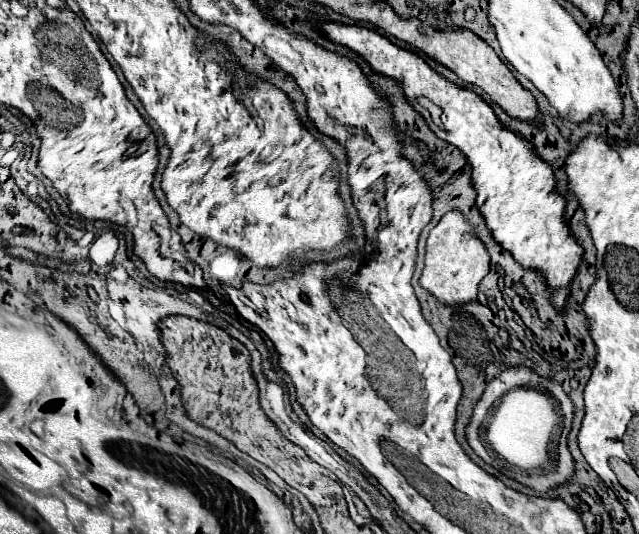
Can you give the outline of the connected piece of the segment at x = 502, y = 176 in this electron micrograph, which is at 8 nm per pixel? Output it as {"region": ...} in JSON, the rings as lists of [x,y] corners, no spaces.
{"region":[[[315,22],[315,30],[333,44],[341,44],[365,58],[373,72],[397,80],[411,108],[425,118],[435,136],[463,152],[471,166],[471,182],[477,192],[475,204],[483,214],[493,240],[523,268],[539,272],[551,296],[551,306],[559,314],[565,314],[571,282],[585,250],[579,246],[567,224],[567,202],[555,190],[553,170],[535,154],[535,148],[525,138],[505,130],[493,110],[475,92],[457,88],[431,70],[419,54],[391,44],[375,30],[337,22]]]}

